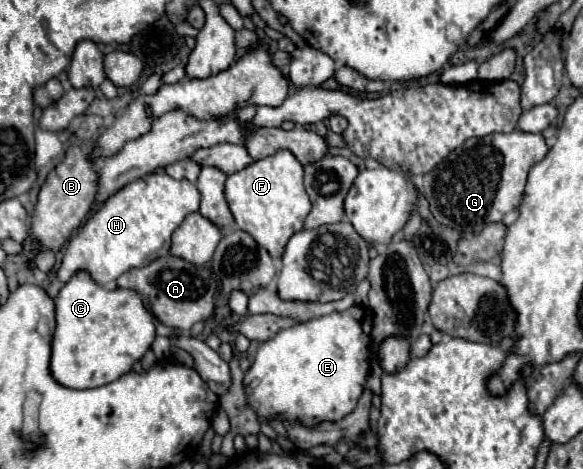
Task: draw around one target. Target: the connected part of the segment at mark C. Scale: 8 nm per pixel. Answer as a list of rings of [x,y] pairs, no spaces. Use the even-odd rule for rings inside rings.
[[[78,270],[56,296],[56,330],[50,374],[66,388],[98,388],[128,374],[156,338],[154,314],[134,290],[106,290],[88,272]]]

